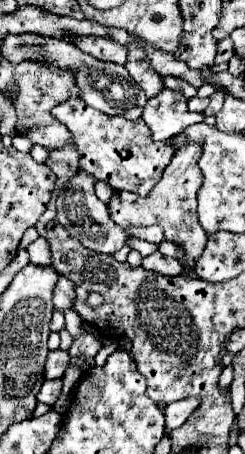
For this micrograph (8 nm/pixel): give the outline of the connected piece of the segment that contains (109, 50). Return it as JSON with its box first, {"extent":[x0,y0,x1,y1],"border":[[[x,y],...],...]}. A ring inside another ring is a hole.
{"extent":[76,36,126,66],"border":[[[92,36],[84,38],[84,40],[78,38],[76,46],[82,52],[86,52],[102,62],[114,62],[114,64],[122,64],[122,66],[126,64],[126,48],[122,48],[120,44],[116,44],[108,38],[92,38]]]}

